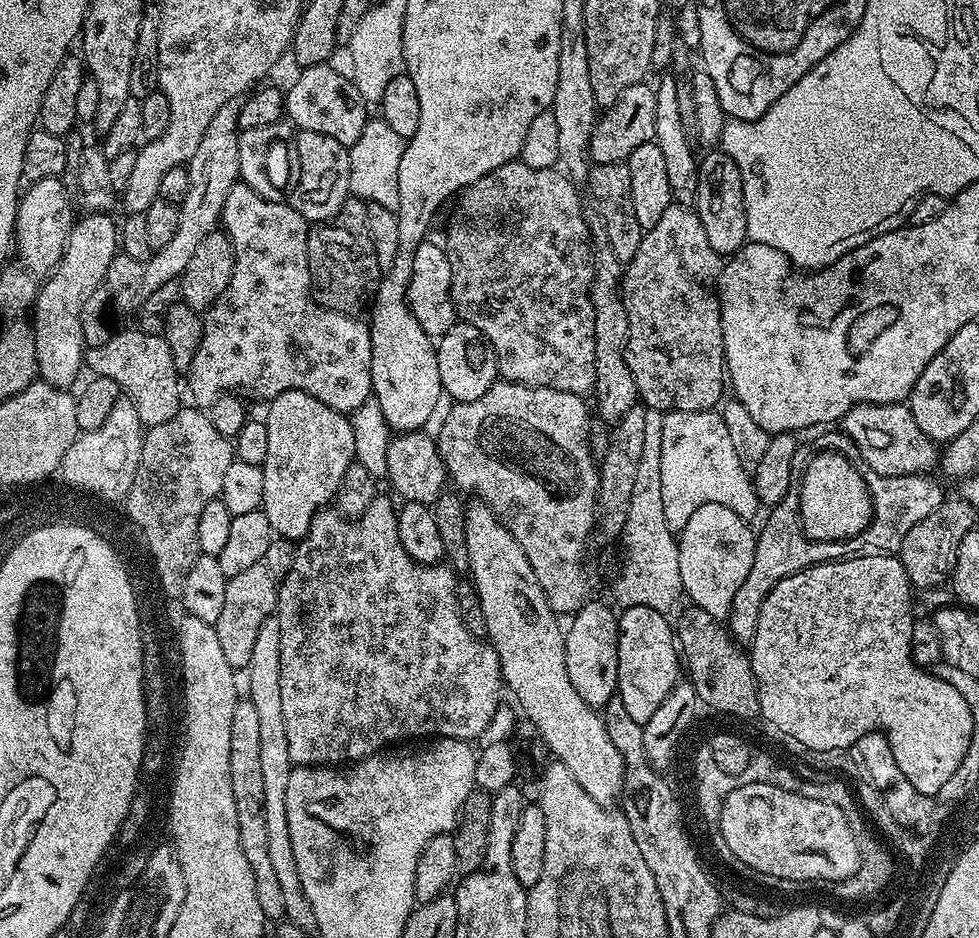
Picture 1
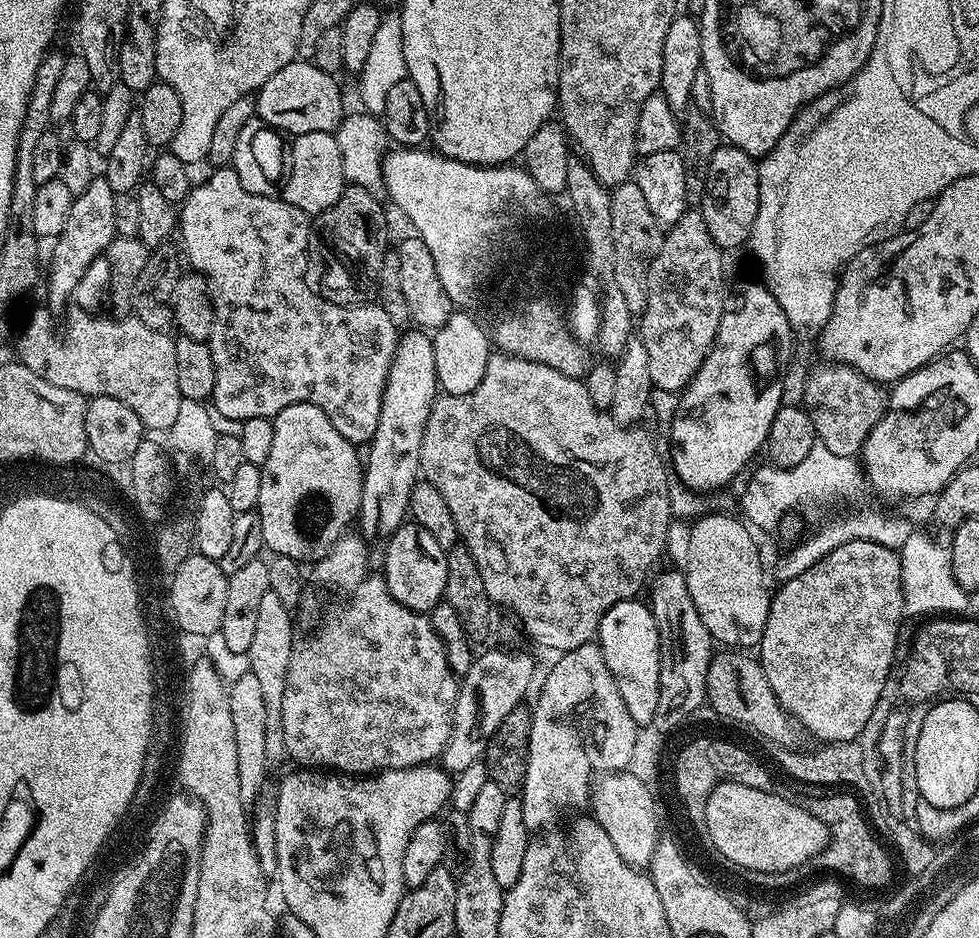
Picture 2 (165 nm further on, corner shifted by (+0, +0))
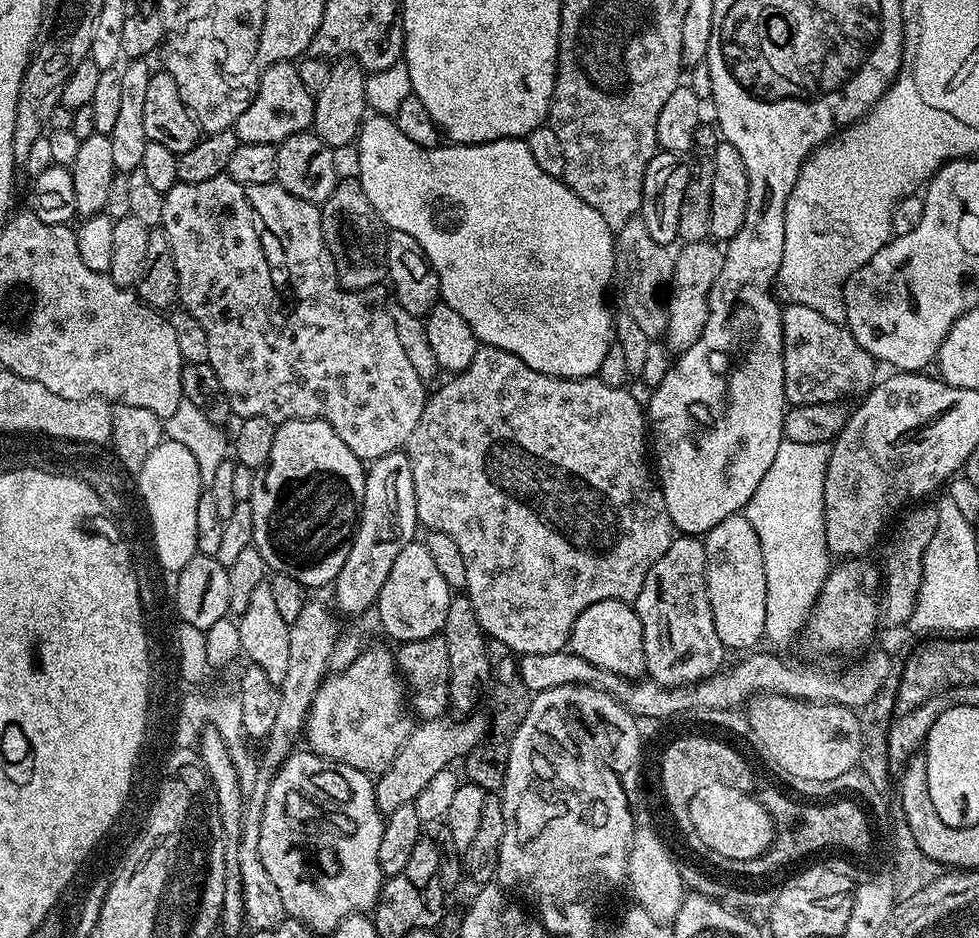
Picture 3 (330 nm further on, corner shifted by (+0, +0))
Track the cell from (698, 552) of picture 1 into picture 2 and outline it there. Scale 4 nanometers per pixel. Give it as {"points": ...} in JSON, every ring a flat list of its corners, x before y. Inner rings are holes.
{"points":[[705,514,691,525,693,528,688,536,688,557,682,565,686,590,690,590,690,598,694,602,694,610,698,610,698,618,702,618,702,626,706,626,717,645,728,650,752,650,759,645,766,630,766,618,772,601,770,587,764,581,760,548,752,537,753,529,743,519,712,515]]}

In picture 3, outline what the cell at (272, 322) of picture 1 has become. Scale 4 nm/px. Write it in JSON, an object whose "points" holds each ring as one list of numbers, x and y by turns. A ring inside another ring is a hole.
{"points":[[226,174,218,178,210,178,206,182,177,182,169,192,164,193,164,209,162,210,162,235,170,242,170,250,174,250,174,266,178,270,178,286,180,287,179,303,183,311,190,315,206,330,206,338,210,346,210,354,206,363,218,374,218,382,222,382,222,390,226,390,226,398,230,398,232,415,236,418,266,418,274,425,281,425,285,420,324,420,354,450,354,454,361,462,371,462,382,458,391,452,399,452,407,445,410,434,414,426,418,426,418,418,422,418,422,410,426,399,425,381,414,374,414,365,406,359,406,353,402,351,402,346,398,343,398,333,394,330,392,312,384,305,384,288,377,286,367,288,361,292,351,292,341,286,337,278,336,267,334,266,331,252,324,244,324,234,322,232,320,211,315,204,294,198,285,188,273,182,271,184,250,184,250,196,252,202,248,204,248,184,234,182],[252,204,256,212,262,212,266,222,286,222,286,238,294,242,304,242,308,244,312,252,312,266,308,266,308,278,304,276,304,282,296,280,296,294,298,294,298,304,276,304,274,302,274,292,270,286,270,278,266,268,252,268]]}

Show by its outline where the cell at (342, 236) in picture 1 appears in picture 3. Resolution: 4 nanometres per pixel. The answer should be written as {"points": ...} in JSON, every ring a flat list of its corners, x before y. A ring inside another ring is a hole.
{"points":[[337,179,330,198,326,198,320,211,324,244,332,254,337,278,341,286,351,292,361,292,367,288,383,285,388,280,388,237,386,226,380,221,379,214,370,206,366,190,362,190,359,179]]}

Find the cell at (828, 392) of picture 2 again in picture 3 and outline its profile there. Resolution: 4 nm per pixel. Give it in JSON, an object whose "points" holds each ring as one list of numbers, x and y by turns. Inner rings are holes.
{"points":[[789,303,780,313,782,318,782,366,784,399,794,404,834,404,847,401,847,396,863,397,877,383,877,361,854,338,844,324,822,318,810,306]]}

